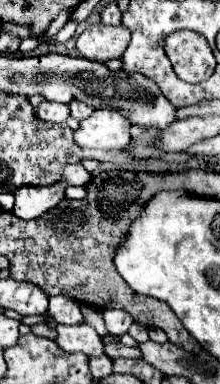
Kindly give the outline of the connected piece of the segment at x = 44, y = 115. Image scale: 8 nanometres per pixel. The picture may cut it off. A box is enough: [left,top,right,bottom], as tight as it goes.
[35,101,69,123]

